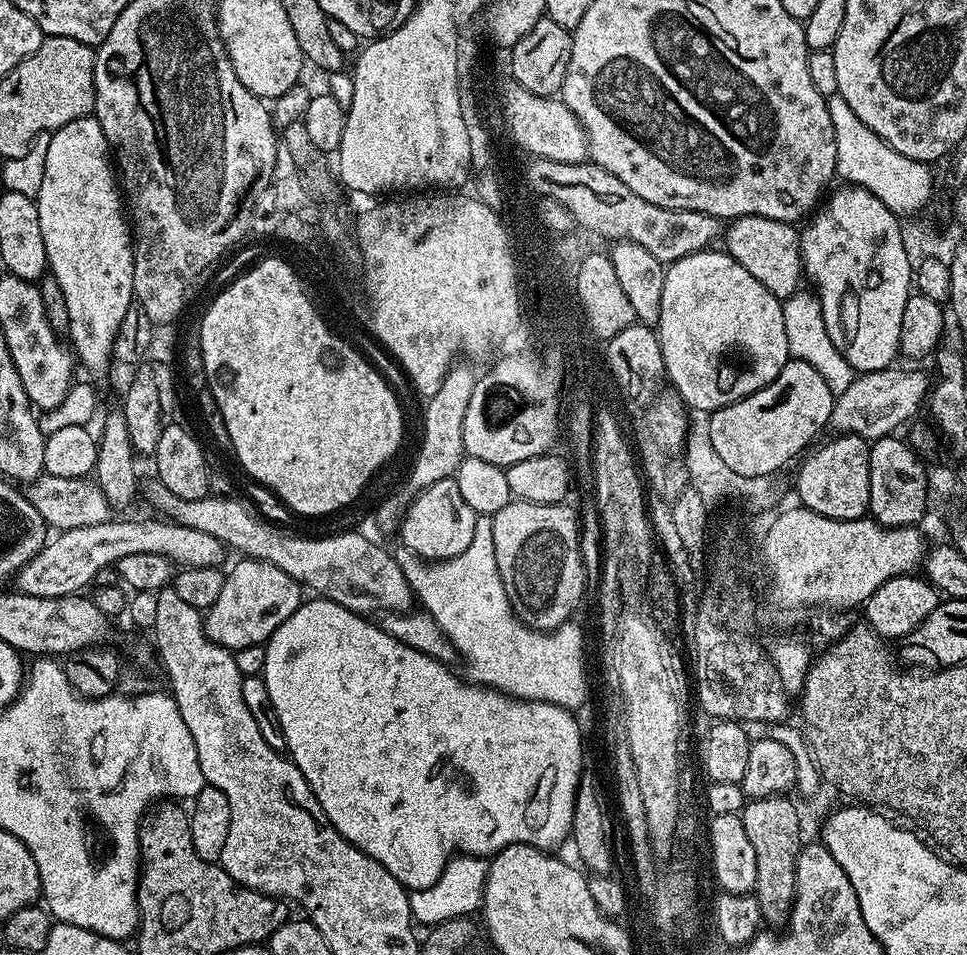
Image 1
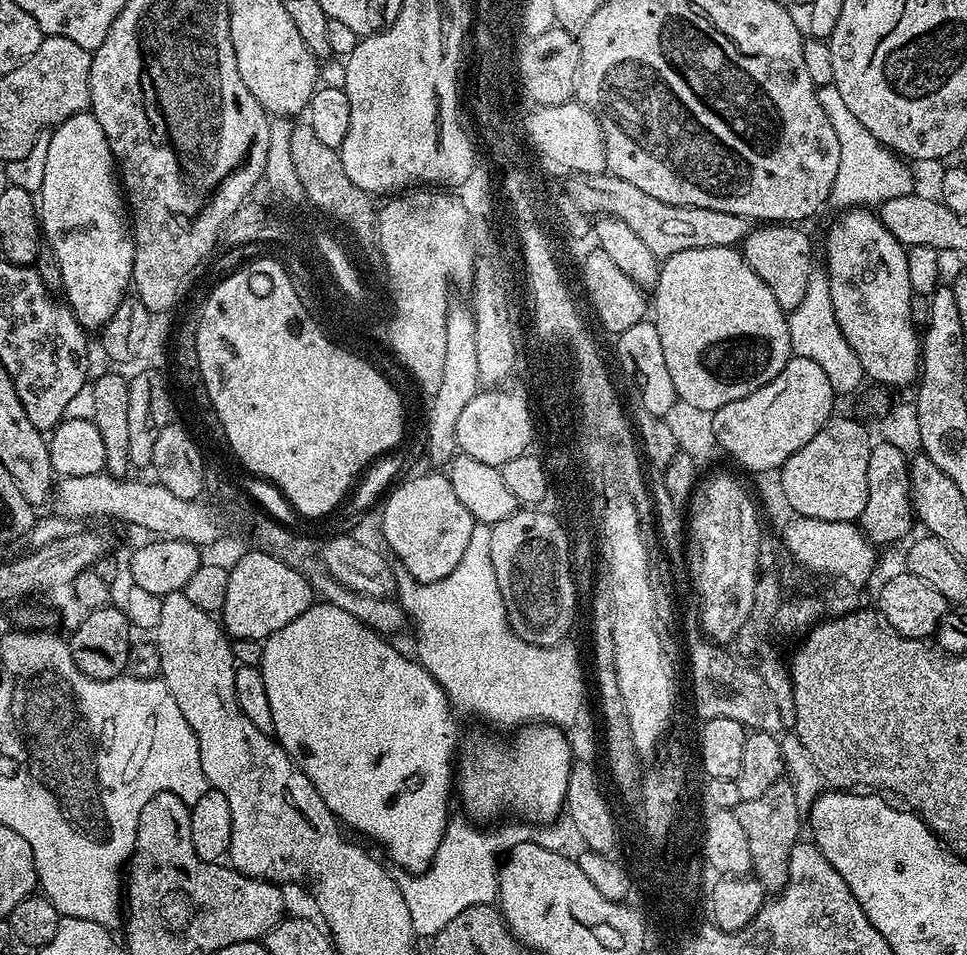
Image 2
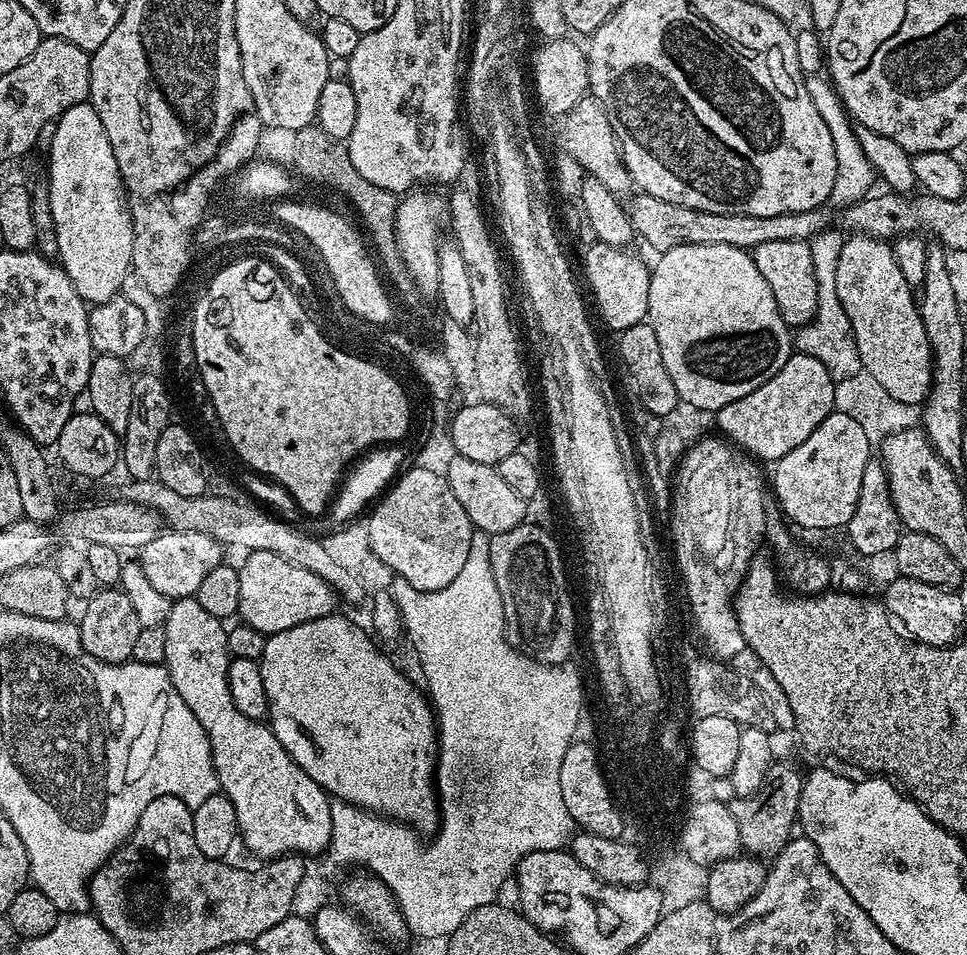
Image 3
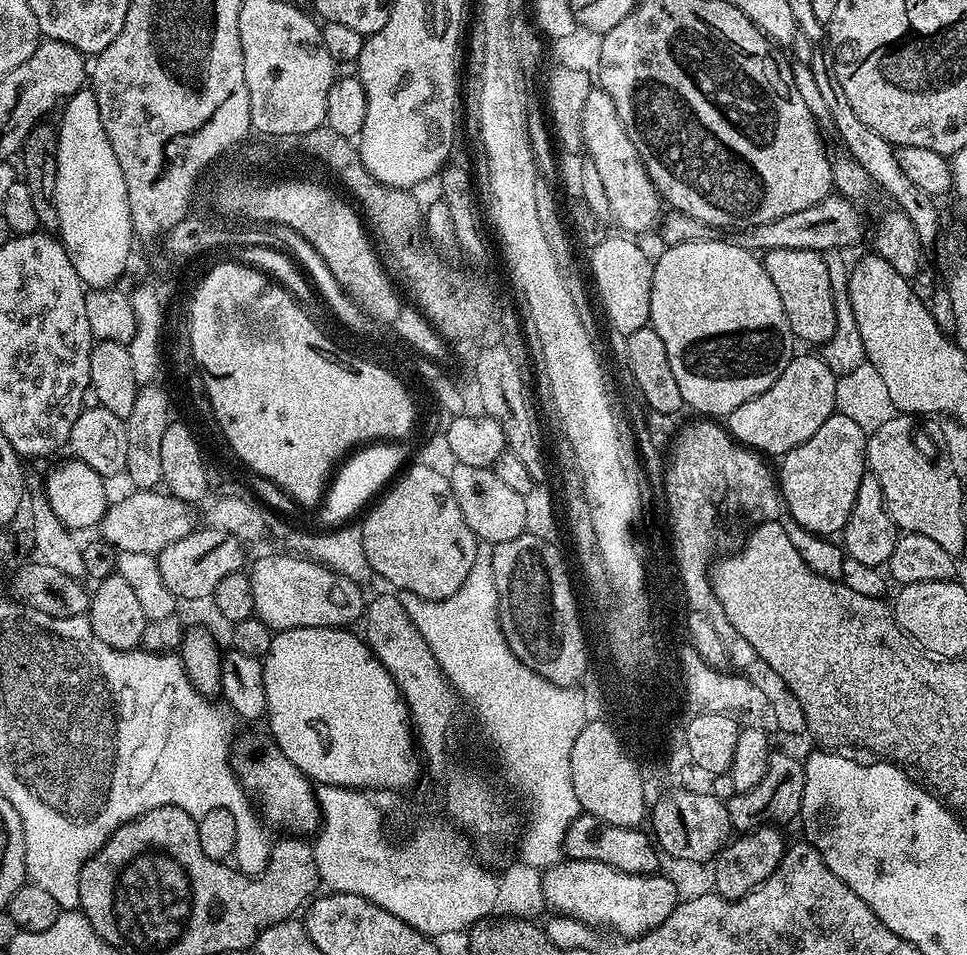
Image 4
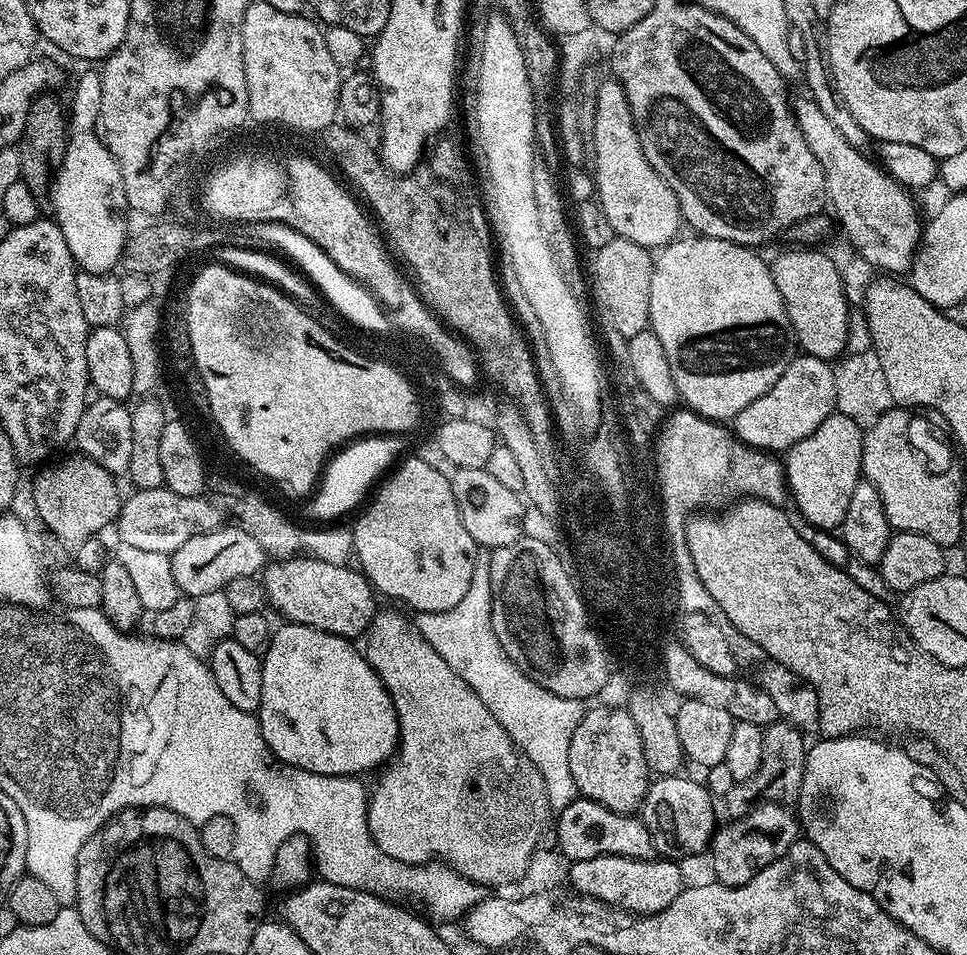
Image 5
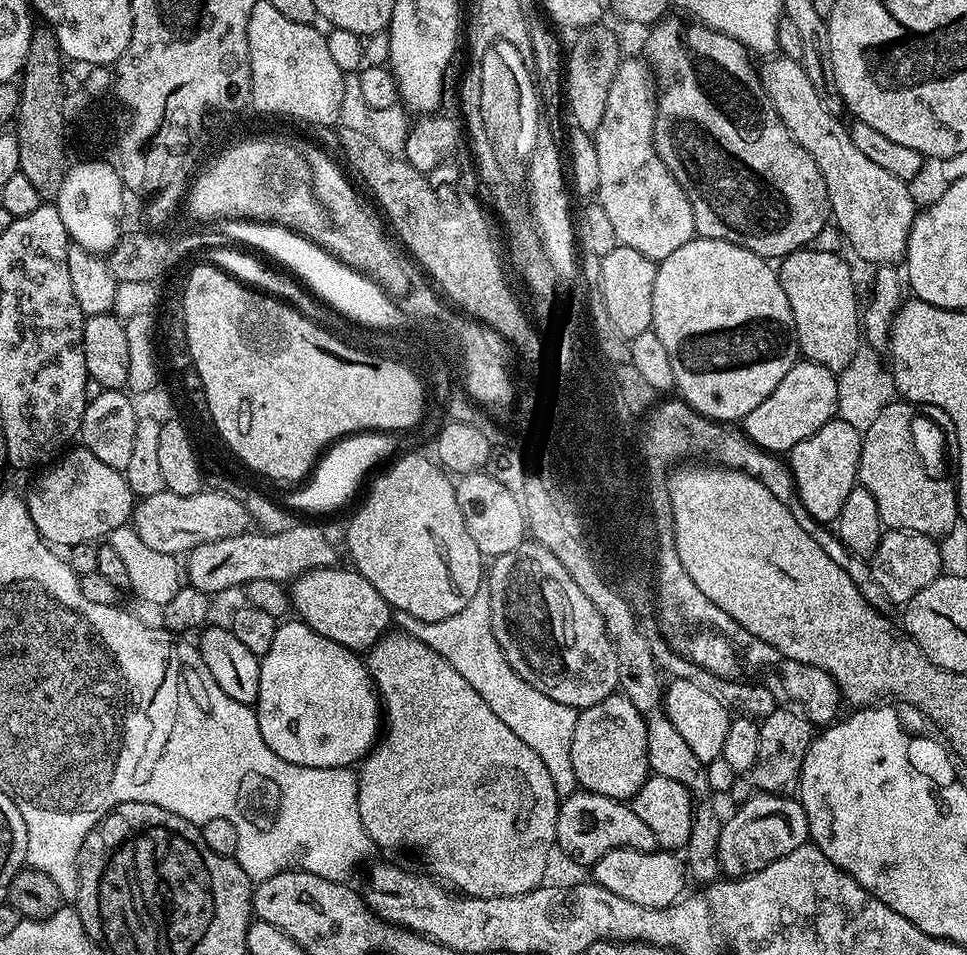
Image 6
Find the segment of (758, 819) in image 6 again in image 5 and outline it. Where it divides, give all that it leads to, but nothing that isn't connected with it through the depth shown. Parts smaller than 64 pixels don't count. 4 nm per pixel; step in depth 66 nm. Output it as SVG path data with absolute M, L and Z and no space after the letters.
M757 804L746 815L729 819L724 825L717 827L712 837L710 857L716 883L728 888L750 882L750 878L770 866L770 862L782 858L802 832L797 813L783 804Z

